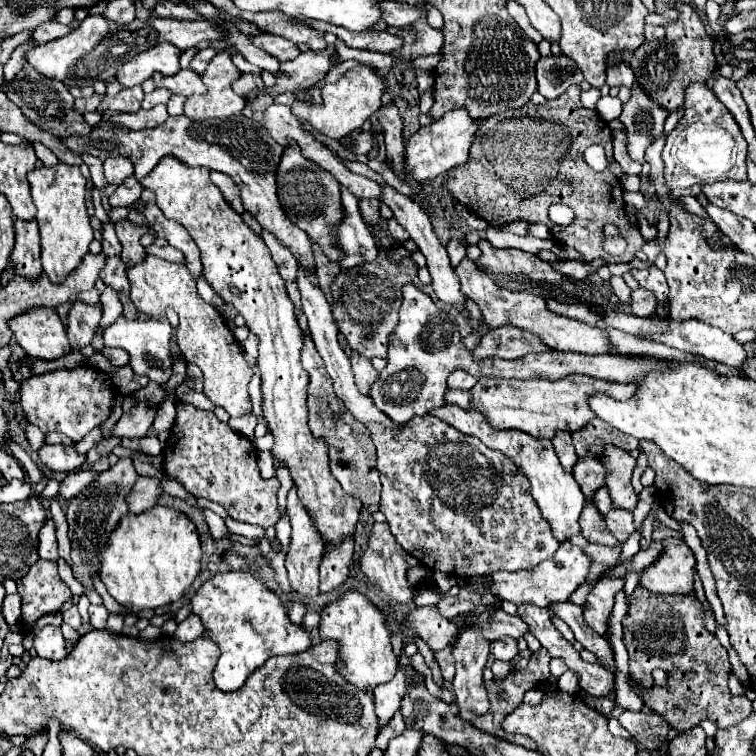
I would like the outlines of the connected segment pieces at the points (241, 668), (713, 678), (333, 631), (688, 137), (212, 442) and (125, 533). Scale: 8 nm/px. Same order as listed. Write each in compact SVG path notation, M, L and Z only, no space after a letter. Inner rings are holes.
M225 571L205 581L191 597L193 613L203 619L207 635L219 645L221 655L213 671L221 691L237 691L247 677L273 655L301 653L311 647L311 635L289 619L281 597L251 571Z
M637 587L629 599L629 611L623 619L623 641L629 651L629 671L631 677L641 681L647 689L643 703L677 731L687 731L695 727L701 719L717 723L725 729L737 725L752 713L752 703L744 696L733 696L727 679L731 665L727 659L727 649L711 637L703 627L703 607L701 601L691 595L661 595L649 593ZM675 639L679 645L675 647ZM649 645L653 645L649 653ZM653 669L665 669L669 675L667 687L653 685Z
M357 589L343 591L337 601L325 605L325 609L321 611L319 637L335 639L341 645L337 669L349 683L363 689L377 687L379 683L393 679L397 671L397 655L391 645L391 627L387 623L387 615Z
M691 83L685 89L685 115L677 127L667 135L663 147L663 161L677 163L687 173L701 179L699 183L713 183L723 179L747 179L747 143L729 109L713 97L713 91L705 83Z
M177 401L177 417L169 431L169 439L163 449L163 469L177 479L191 495L217 501L227 513L243 523L259 527L275 527L279 521L277 489L279 481L263 479L257 467L255 445L233 431L227 423L217 421L213 411L195 409L189 403Z
M155 505L141 515L127 513L121 523L109 533L109 543L105 543L105 551L101 551L99 559L99 577L105 583L109 595L131 611L141 609L157 609L181 599L191 587L193 579L201 571L201 545L195 523L173 507Z

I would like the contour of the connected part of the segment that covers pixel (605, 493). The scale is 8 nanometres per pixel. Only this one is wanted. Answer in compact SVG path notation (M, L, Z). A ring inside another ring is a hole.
M601 487L601 491L597 491L597 493L593 495L593 501L597 503L597 509L599 509L603 515L607 515L607 511L613 509L613 499L609 499L609 489L607 489L607 487Z

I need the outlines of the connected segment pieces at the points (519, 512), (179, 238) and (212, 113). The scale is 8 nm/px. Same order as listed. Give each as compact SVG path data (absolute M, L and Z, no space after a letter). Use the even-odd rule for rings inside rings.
M297 269L297 287L301 293L303 313L309 321L309 331L319 355L325 361L327 373L333 379L333 389L337 397L347 405L357 421L361 421L377 447L377 469L381 473L381 503L379 511L385 515L391 533L395 535L397 543L427 565L433 571L443 571L455 577L473 577L473 575L487 575L493 571L517 571L517 569L531 569L537 563L553 557L559 547L559 541L551 535L549 523L541 519L541 513L529 493L529 481L517 471L517 467L503 455L501 451L489 449L479 439L463 435L461 431L449 427L441 419L433 415L413 417L409 423L393 423L383 411L373 405L373 399L361 395L353 381L353 371L349 363L349 355L339 345L339 331L333 321L329 303L319 289L317 275L309 271Z
M153 203L153 205L145 205L143 207L143 215L145 219L149 221L149 225L155 229L155 235L157 237L165 237L169 241L169 245L181 249L185 253L185 267L195 275L199 277L201 273L201 259L199 259L199 251L197 251L197 245L193 243L193 239L187 235L185 227L181 227L181 223L173 223L173 221L167 221L165 215L161 213L161 209Z
M217 53L201 77L207 85L207 91L203 95L191 95L185 101L187 117L211 119L233 117L241 113L241 109L245 107L245 99L231 89L231 83L241 77L241 71L231 61L231 53Z

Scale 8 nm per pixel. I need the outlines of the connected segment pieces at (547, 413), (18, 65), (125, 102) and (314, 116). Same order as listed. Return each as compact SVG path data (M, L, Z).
M569 375L557 381L549 381L549 379L493 379L493 377L481 377L477 381L477 385L469 391L453 391L449 389L445 393L445 401L459 405L461 409L471 409L471 411L481 411L483 415L487 415L487 419L491 421L491 425L495 429L521 429L525 433L531 433L535 437L541 439L553 439L553 435L557 435L557 431L567 431L567 433L577 433L581 431L581 427L589 425L589 419L595 419L593 409L589 407L589 395L601 393L605 391L605 395L613 397L613 399L631 399L637 393L637 385L635 383L611 383L611 381L599 381L593 377L585 377L585 375Z
M27 41L27 43L21 43L13 53L11 53L11 59L5 63L5 79L9 79L9 83L13 83L13 77L17 75L17 71L21 71L25 67L25 51L29 51L29 47L33 45L39 45L37 41Z
M137 85L137 87L129 87L129 89L123 89L119 95L105 99L105 101L99 105L99 111L101 111L101 109L111 109L111 111L135 113L135 111L141 109L143 95L145 95L145 93L143 93L141 85Z
M357 65L355 71L347 71L337 83L327 83L323 87L323 107L307 107L305 95L299 95L297 101L291 105L291 111L295 117L311 123L323 135L331 139L341 139L349 135L353 129L359 129L373 113L377 113L383 107L387 87L387 79L379 75L377 69L369 65Z

